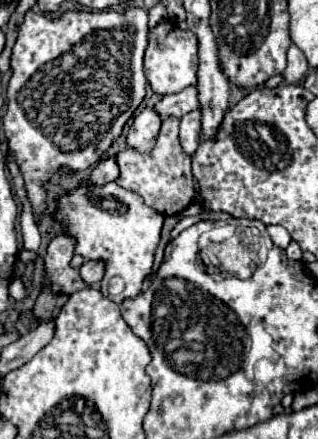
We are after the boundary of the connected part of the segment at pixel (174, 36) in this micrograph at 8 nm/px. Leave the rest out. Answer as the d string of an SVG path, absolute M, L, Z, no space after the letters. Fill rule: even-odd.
M162 21L148 33L148 47L144 53L144 73L154 93L170 95L178 93L188 85L196 85L198 69L198 39L192 31L180 29L178 23Z

